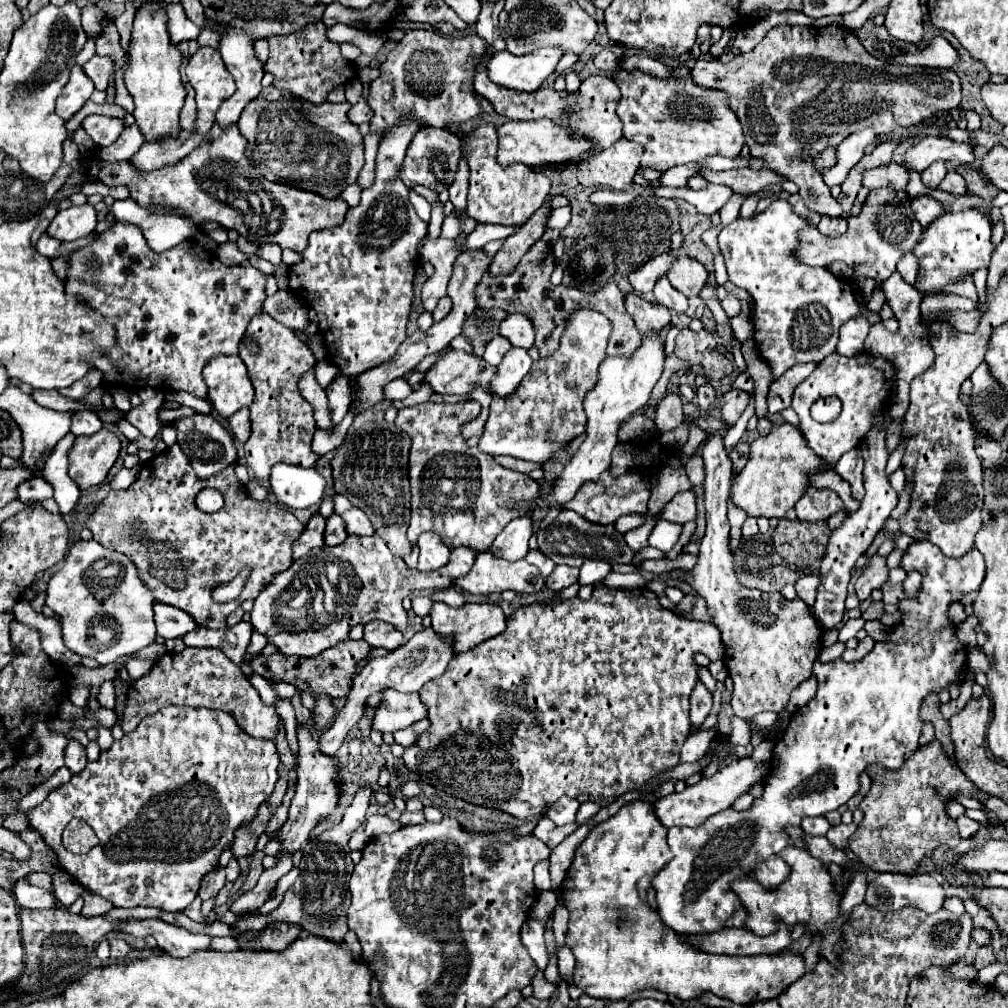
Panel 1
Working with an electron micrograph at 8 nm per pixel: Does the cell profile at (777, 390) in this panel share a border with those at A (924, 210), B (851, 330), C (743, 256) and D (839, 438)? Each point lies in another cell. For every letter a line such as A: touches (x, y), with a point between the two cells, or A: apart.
A: apart
B: apart
C: touches (781, 375)
D: touches (793, 390)

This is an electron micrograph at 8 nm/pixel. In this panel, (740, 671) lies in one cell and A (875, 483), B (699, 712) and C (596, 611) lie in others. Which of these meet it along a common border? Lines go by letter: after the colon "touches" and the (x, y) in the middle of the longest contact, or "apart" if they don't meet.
A: touches (816, 619)
B: apart
C: touches (720, 638)

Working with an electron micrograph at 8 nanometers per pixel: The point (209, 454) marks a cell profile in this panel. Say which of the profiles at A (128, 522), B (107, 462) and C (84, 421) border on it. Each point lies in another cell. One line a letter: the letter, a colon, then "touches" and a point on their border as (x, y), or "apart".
A: touches (193, 468)
B: apart
C: apart

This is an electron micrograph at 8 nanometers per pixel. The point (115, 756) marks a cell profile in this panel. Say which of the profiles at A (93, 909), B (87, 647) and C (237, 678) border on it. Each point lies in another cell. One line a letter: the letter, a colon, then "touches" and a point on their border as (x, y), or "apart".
A: touches (100, 895)
B: apart
C: touches (204, 707)

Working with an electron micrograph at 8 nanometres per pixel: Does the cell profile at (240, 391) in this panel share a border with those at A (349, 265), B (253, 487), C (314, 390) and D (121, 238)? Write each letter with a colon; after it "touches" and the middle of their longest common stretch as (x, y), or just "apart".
A: apart
B: apart
C: apart
D: touches (207, 364)

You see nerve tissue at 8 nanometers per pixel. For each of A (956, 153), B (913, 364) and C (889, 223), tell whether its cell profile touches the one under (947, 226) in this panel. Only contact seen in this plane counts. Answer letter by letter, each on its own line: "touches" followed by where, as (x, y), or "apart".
A: apart
B: touches (918, 291)
C: touches (917, 240)

